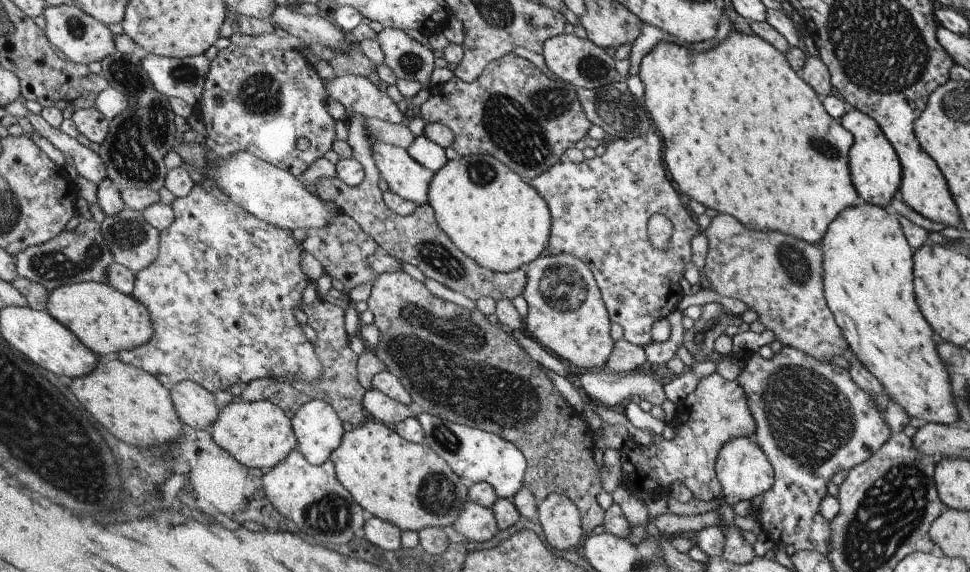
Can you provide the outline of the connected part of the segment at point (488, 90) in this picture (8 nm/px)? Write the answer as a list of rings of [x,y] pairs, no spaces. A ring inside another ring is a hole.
[[[513,52],[489,62],[477,79],[469,83],[454,76],[440,88],[432,88],[430,98],[419,108],[420,116],[428,123],[442,123],[453,132],[451,147],[460,157],[472,153],[491,154],[525,181],[531,181],[564,159],[566,149],[583,140],[593,125],[579,96],[574,93],[574,86],[560,79],[548,78],[534,63]]]

